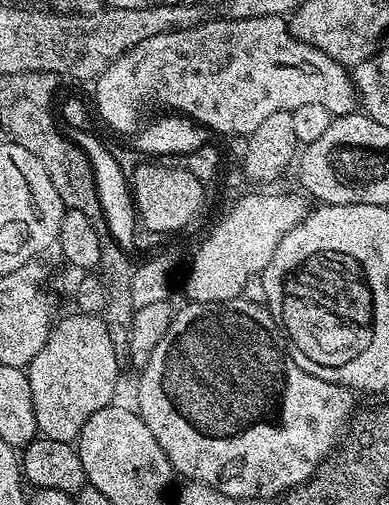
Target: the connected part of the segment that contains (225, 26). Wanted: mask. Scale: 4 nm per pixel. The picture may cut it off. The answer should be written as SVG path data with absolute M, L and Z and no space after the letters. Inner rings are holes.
M264 17L263 19L239 19L238 21L222 21L220 19L209 19L200 25L195 25L191 29L180 29L179 31L175 31L174 33L160 33L159 35L155 35L155 39L143 39L143 43L139 43L135 48L129 49L126 51L122 57L119 59L115 59L112 61L108 67L102 71L100 77L96 78L95 86L97 85L97 111L95 107L95 113L98 117L101 116L103 120L106 121L107 124L110 125L111 128L114 129L117 133L125 133L129 128L133 125L133 105L137 105L140 101L158 101L161 105L166 105L166 110L176 111L178 114L193 118L199 125L205 126L209 131L212 131L214 134L217 133L241 133L241 135L248 135L255 131L255 127L259 126L259 123L263 121L263 119L267 118L267 115L271 115L272 112L283 112L285 110L292 110L295 107L304 107L307 103L316 103L319 107L327 107L327 111L333 114L334 117L345 117L347 114L354 112L358 108L359 98L357 95L357 89L353 85L353 78L351 76L350 70L346 68L344 65L340 65L335 59L331 59L327 56L323 51L319 51L315 47L311 47L307 43L303 43L298 37L294 37L292 33L289 32L287 28L287 21L285 17Z

